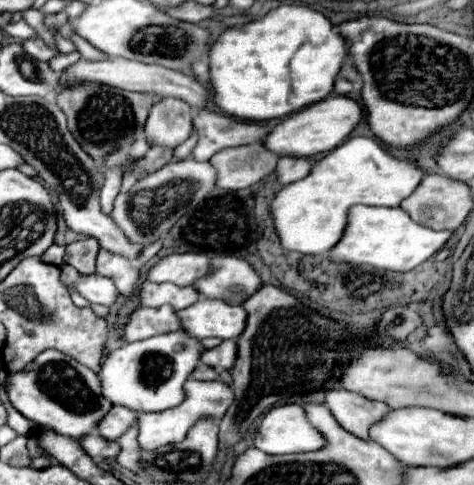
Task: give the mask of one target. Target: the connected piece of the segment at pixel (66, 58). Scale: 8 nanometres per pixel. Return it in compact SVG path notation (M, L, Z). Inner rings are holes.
M75 51L75 53L69 53L69 55L57 55L57 57L53 57L53 61L49 61L49 67L53 69L53 71L57 71L57 73L61 73L67 65L71 65L73 61L77 61L81 55Z

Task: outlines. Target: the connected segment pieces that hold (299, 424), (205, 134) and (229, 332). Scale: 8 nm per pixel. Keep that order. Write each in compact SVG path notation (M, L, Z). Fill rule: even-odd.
M295 403L271 407L257 427L253 447L269 455L315 451L325 439L305 419L303 407Z
M209 109L195 111L193 127L199 135L199 141L191 153L195 161L209 161L221 149L257 143L267 135L267 127L263 125L237 121Z
M199 299L191 307L177 311L177 317L181 321L181 331L195 339L235 339L245 329L245 309L219 299Z

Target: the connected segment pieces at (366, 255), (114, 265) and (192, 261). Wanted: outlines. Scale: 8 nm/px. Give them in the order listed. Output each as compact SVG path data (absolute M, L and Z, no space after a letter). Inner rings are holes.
M353 205L349 209L347 227L339 243L327 253L333 263L347 263L351 267L373 267L379 271L395 271L405 273L427 261L433 253L437 253L445 241L451 237L451 231L433 231L413 223L413 219L401 211L401 207L369 207L369 205Z
M99 249L97 253L97 273L103 277L109 277L115 281L115 287L125 295L131 297L137 289L137 279L139 279L139 269L135 263L125 259L123 255L111 253L107 249Z
M175 253L159 259L147 273L147 279L153 283L175 283L175 285L193 285L195 279L209 271L209 257L201 253Z

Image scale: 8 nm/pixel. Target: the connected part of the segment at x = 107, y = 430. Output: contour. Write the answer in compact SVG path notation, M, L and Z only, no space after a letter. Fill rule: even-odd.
M111 407L109 413L97 423L97 433L101 437L105 437L107 441L115 441L119 439L129 425L137 419L137 413L125 409L125 407Z

